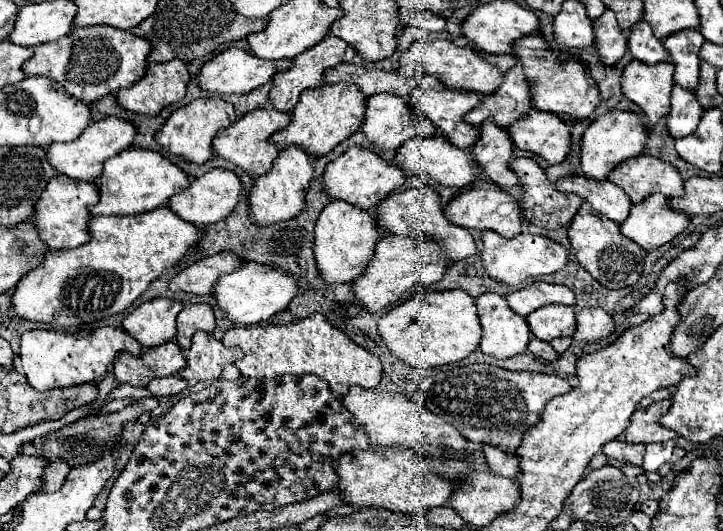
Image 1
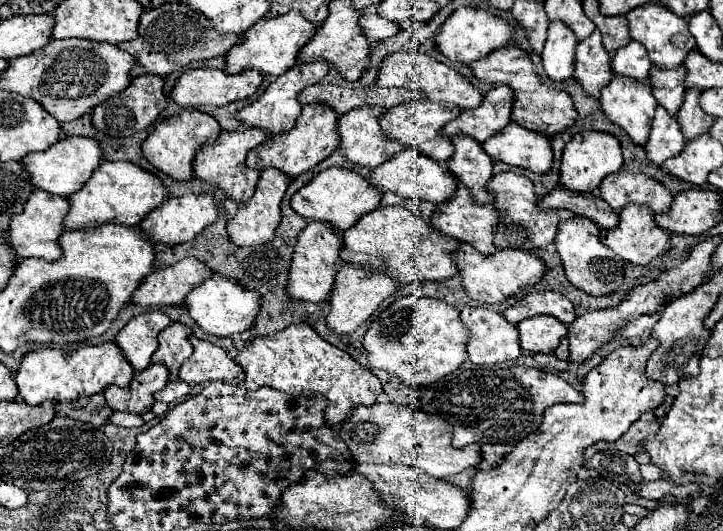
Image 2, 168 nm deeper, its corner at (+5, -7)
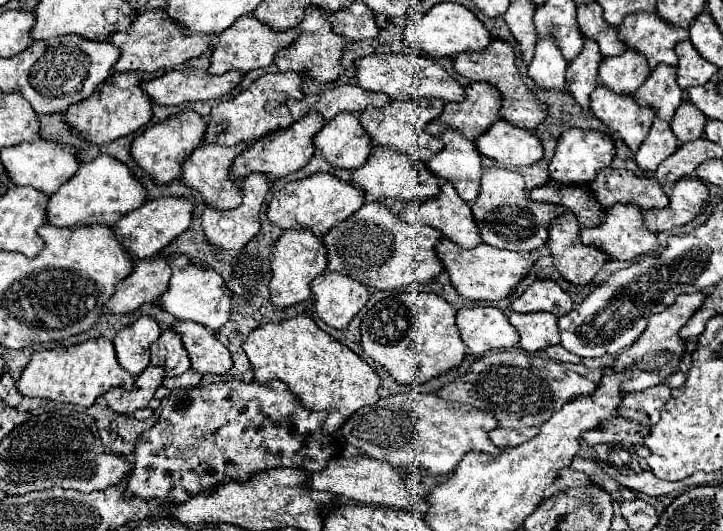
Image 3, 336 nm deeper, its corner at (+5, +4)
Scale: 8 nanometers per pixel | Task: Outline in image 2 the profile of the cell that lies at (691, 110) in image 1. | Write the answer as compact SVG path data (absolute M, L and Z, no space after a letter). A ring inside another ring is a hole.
M657 106L651 132L649 132L649 140L645 144L647 158L655 166L661 166L665 160L677 156L683 150L683 146L685 146L685 140L677 124L677 118L669 116L661 106Z

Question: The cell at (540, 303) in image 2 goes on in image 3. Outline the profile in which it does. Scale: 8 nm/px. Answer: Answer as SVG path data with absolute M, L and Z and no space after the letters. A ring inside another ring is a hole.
M543 279L535 281L527 291L511 303L511 309L517 313L531 313L531 311L549 311L555 315L565 315L573 309L571 297L559 287L557 281Z

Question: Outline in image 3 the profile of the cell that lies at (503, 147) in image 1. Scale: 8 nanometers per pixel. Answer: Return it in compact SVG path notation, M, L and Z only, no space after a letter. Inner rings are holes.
M455 129L441 133L441 139L445 147L427 163L427 167L441 179L451 181L463 201L473 203L479 195L479 179L483 173L481 153L475 149L475 141Z

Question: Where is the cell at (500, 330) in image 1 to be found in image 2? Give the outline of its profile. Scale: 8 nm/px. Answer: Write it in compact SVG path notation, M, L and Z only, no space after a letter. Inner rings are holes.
M465 306L461 308L461 320L465 328L469 330L469 342L467 342L467 354L473 364L497 364L497 362L511 362L521 356L519 346L519 332L517 326L509 324L499 312L487 310L487 308L473 308Z

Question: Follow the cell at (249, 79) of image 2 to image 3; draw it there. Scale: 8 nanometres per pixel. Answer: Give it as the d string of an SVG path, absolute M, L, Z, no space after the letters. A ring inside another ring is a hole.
M199 67L173 69L165 75L143 83L143 91L151 101L161 105L181 105L187 101L207 101L231 93L243 81L241 71L209 75Z

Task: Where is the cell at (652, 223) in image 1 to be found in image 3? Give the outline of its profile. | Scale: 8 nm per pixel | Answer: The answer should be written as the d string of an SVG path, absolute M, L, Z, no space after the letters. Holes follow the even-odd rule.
M633 203L613 205L611 209L607 209L605 223L601 223L599 227L593 227L593 229L581 229L581 235L583 235L583 243L595 245L595 247L607 251L607 255L611 255L613 259L621 259L621 261L629 261L629 259L635 259L645 253L655 253L659 249L657 233L651 233L643 225L643 215L639 211L639 207Z

